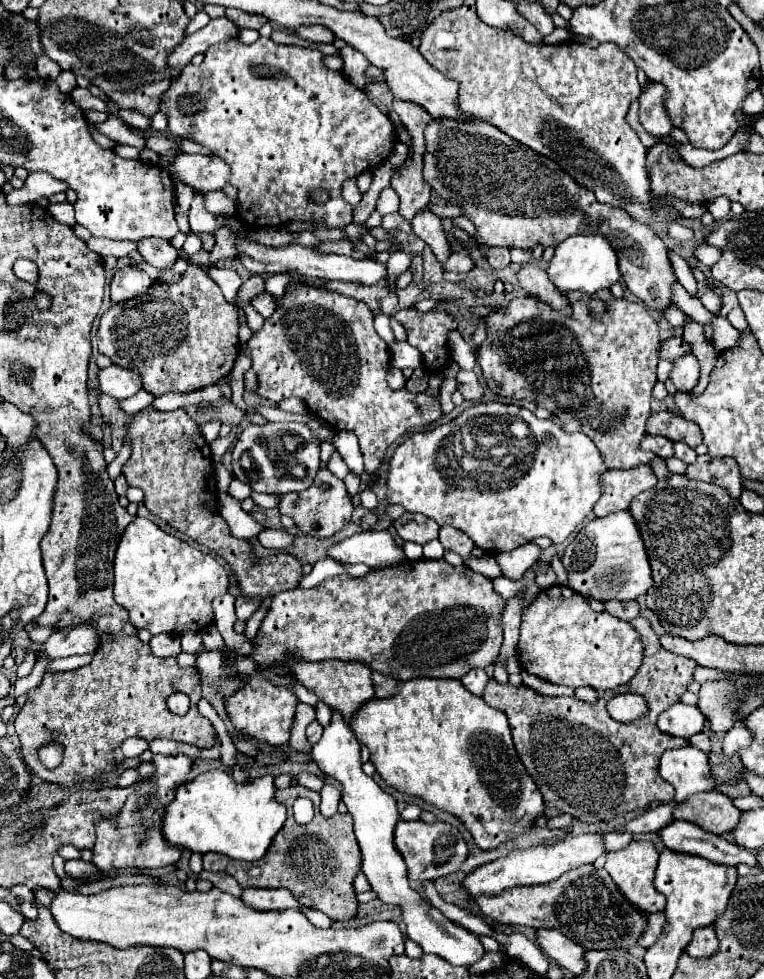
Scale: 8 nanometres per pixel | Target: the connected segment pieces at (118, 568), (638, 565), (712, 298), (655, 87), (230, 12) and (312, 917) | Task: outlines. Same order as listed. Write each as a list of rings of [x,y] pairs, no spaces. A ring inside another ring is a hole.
[[[136,516],[132,524],[124,530],[120,538],[116,558],[114,558],[114,600],[128,610],[130,622],[138,630],[148,630],[150,634],[174,632],[182,634],[186,630],[202,632],[212,624],[212,598],[228,590],[228,572],[214,560],[214,556],[204,554],[184,540],[178,540],[164,530],[160,530],[152,520]]]
[[[620,510],[584,524],[576,538],[568,544],[562,562],[568,572],[570,588],[584,598],[596,598],[600,602],[634,600],[640,594],[646,594],[646,590],[654,584],[652,566],[640,536],[640,528],[630,510]]]
[[[706,292],[706,294],[702,294],[700,296],[700,302],[704,304],[704,308],[706,310],[710,310],[712,314],[720,314],[720,310],[722,310],[722,298],[718,296],[718,294],[714,294],[714,292]]]
[[[648,82],[642,88],[640,96],[640,110],[638,120],[644,126],[644,130],[652,136],[668,136],[674,128],[668,110],[666,110],[666,88],[662,84]]]
[[[228,8],[226,16],[232,22],[236,22],[240,28],[260,28],[268,22],[268,18],[264,18],[260,14],[246,14],[246,12],[240,12],[240,10],[234,10],[234,8]]]
[[[302,906],[302,910],[300,910],[314,926],[318,926],[318,928],[330,928],[332,926],[332,920],[326,916],[326,914],[320,914],[320,910],[310,910],[310,908],[304,908]]]

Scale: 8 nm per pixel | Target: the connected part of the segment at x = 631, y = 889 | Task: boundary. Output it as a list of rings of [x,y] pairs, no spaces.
[[[634,840],[624,850],[606,854],[604,868],[608,870],[608,874],[612,876],[616,886],[624,892],[624,896],[628,896],[628,900],[646,914],[664,910],[664,894],[656,892],[656,888],[654,888],[654,870],[658,864],[658,856],[660,856],[660,852],[656,850],[654,842],[650,842],[650,840]]]

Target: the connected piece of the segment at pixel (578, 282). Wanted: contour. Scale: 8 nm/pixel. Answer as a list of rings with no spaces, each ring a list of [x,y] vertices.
[[[570,236],[556,246],[548,266],[548,278],[562,296],[570,292],[594,294],[602,288],[610,288],[620,280],[616,252],[602,236]]]

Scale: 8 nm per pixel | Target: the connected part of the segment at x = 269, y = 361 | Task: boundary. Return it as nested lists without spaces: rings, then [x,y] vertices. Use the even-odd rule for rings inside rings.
[[[292,288],[286,292],[276,312],[264,320],[260,334],[254,334],[242,352],[250,356],[252,370],[258,376],[258,394],[274,404],[298,396],[306,402],[308,410],[334,426],[334,430],[350,430],[358,436],[360,452],[364,456],[364,466],[368,472],[376,472],[384,458],[386,448],[404,432],[416,426],[426,426],[442,416],[440,408],[440,386],[444,376],[434,372],[428,380],[426,392],[410,394],[406,390],[390,390],[386,384],[386,374],[390,368],[390,354],[386,342],[376,334],[372,314],[366,304],[352,300],[348,296],[336,296],[336,292],[322,292],[316,288]]]

